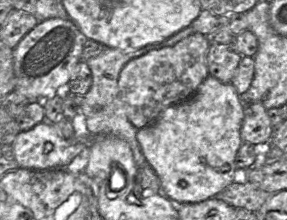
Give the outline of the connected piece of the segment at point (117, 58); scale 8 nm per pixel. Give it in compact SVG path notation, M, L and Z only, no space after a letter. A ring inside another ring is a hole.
M190 25L160 43L150 44L137 50L105 48L98 56L86 61L93 77L91 88L84 95L84 104L82 106L82 113L86 117L87 129L91 134L96 136L113 135L126 141L132 150L134 161L138 167L146 163L146 158L136 137L138 129L129 121L124 103L120 98L118 87L120 72L130 60L142 56L151 50L173 46L193 33L195 31Z

